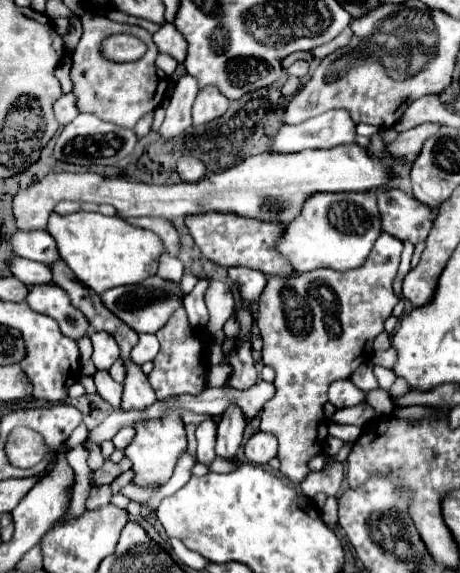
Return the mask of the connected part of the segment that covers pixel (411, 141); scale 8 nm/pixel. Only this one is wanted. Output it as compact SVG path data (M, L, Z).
M421 123L405 133L399 133L397 139L387 147L387 151L393 155L393 157L403 157L408 162L414 162L418 155L421 153L421 147L423 143L435 135L439 131L441 125L437 123Z

